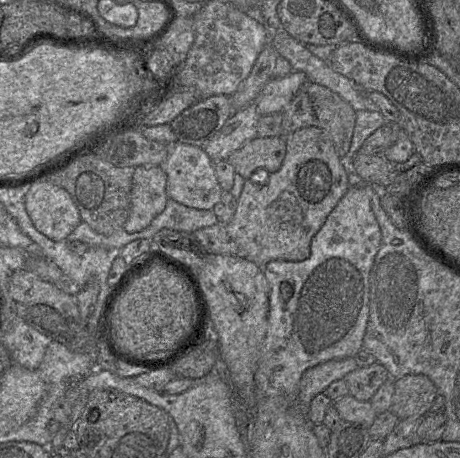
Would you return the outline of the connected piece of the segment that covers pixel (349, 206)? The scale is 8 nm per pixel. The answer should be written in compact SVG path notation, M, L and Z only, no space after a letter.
M366 183L349 187L346 194L340 199L336 207L327 217L323 226L312 238L310 245L311 253L308 259L301 262L275 260L263 266L263 273L269 287L269 312L268 328L265 339L261 345L260 358L254 376L258 398L277 394L297 397L300 379L308 368L332 359L354 357L358 351L363 348L363 338L369 317L369 274L381 244L380 227L371 208L371 199L377 192L378 188L376 186Z

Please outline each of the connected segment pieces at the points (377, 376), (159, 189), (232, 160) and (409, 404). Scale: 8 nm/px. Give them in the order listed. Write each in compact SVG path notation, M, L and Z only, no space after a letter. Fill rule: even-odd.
M375 362L349 372L343 380L351 396L359 401L370 401L378 388L389 378L388 370L382 364Z
M160 166L134 168L130 191L130 212L123 228L128 233L147 228L166 207L167 176Z
M284 136L256 137L234 151L226 160L245 180L253 174L269 176L277 172L286 155Z
M408 374L394 381L390 411L400 420L423 417L438 394L434 382L424 374Z

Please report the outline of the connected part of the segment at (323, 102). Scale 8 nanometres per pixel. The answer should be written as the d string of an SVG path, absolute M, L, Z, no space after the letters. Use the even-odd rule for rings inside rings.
M308 81L300 87L281 113L284 135L305 127L321 128L330 136L338 156L346 156L352 141L356 111L338 94L327 87Z

